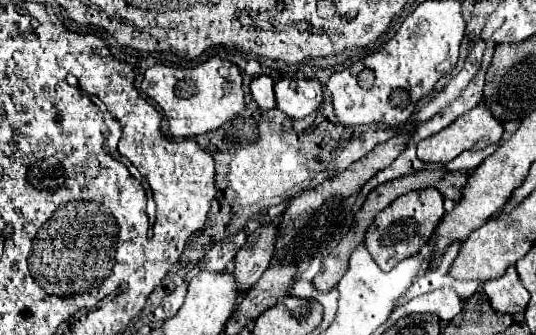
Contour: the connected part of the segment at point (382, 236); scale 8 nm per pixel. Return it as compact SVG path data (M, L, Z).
M424 188L416 192L408 192L400 198L396 198L388 208L384 208L376 220L372 222L372 228L366 232L366 248L374 262L380 266L380 270L388 272L392 266L396 266L400 260L410 258L420 252L420 248L428 242L432 236L436 224L444 216L444 198L436 188Z

